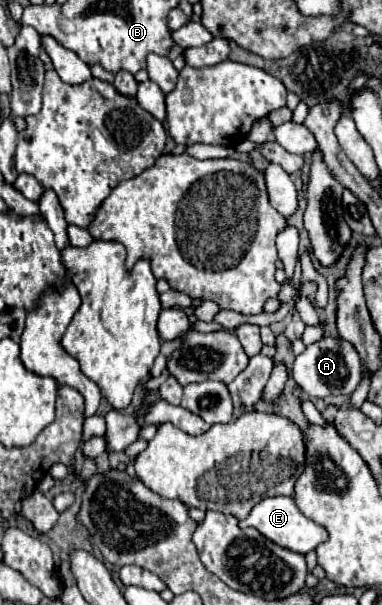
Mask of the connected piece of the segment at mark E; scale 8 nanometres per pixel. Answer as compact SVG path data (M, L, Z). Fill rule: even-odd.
M274 496L274 498L264 498L260 500L248 518L244 518L240 522L242 528L248 528L248 526L254 526L258 532L262 532L268 540L272 540L274 544L282 546L282 548L288 548L292 552L298 552L298 554L308 554L310 550L316 550L318 544L326 542L328 540L328 530L320 524L316 524L314 520L306 518L300 508L296 506L296 502L290 498L290 496Z

